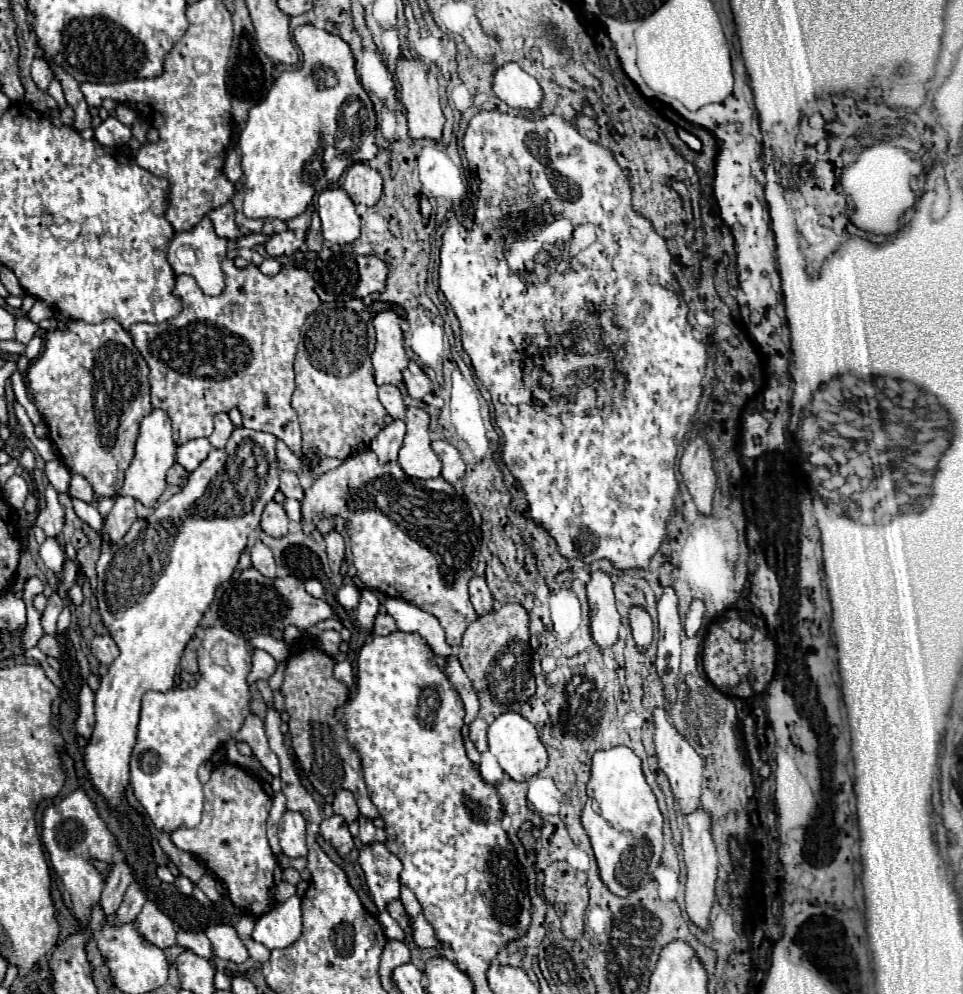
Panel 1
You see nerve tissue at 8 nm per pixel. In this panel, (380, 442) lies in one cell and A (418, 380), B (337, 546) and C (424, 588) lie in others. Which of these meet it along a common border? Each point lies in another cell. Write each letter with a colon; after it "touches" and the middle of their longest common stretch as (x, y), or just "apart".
A: apart
B: apart
C: touches (377, 457)

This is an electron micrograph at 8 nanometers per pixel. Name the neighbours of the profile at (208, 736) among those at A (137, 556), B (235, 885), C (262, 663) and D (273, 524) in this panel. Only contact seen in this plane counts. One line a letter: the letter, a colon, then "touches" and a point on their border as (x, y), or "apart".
A: touches (137, 727)
B: touches (200, 817)
C: touches (250, 669)
D: apart

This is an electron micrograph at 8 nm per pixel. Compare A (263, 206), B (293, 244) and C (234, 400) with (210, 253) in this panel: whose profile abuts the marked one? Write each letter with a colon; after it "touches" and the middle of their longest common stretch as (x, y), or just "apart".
A: apart
B: apart
C: touches (199, 286)

